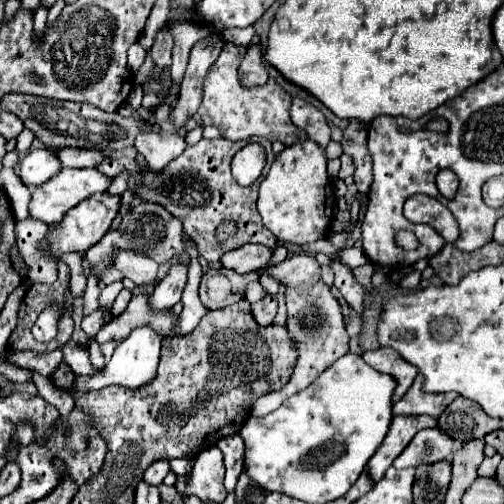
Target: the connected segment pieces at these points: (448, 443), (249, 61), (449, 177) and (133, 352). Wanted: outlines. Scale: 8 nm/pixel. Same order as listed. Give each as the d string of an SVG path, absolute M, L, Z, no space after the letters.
M438 427L422 429L408 447L396 457L394 467L406 469L406 467L418 467L424 463L436 463L442 459L448 459L452 455L454 441L448 433L444 433Z
M252 45L246 53L246 57L242 59L240 63L240 83L244 87L256 87L256 85L264 85L268 81L268 73L264 69L264 63L262 63L262 51L258 45Z
M445 169L439 172L436 177L436 185L440 194L447 199L454 198L454 186L459 185L457 176L450 169Z
M142 325L136 327L114 351L110 363L104 367L102 373L92 375L92 377L76 377L76 391L90 391L90 389L102 389L108 385L124 385L136 389L138 385L144 385L146 381L154 379L156 367L158 367L158 357L160 357L160 341L162 337L150 327Z

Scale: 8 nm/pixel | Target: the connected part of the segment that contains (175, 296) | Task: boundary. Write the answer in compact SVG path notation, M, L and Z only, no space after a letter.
M174 265L170 269L168 277L158 283L158 287L154 289L152 295L148 295L148 307L156 313L172 309L180 301L180 295L182 295L184 283L186 283L186 273L188 273L188 269L184 265Z

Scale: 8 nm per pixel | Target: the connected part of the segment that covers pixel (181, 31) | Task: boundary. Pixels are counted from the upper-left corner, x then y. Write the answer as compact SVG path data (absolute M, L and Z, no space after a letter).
M174 25L174 57L172 57L172 67L170 75L176 85L182 83L184 71L186 71L186 61L188 53L194 47L194 41L200 41L202 37L208 37L210 29L200 27L200 25Z

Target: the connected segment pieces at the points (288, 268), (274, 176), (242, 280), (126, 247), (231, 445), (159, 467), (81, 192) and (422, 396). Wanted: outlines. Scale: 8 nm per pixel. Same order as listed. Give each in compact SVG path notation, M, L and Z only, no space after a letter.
M292 255L286 261L282 261L278 267L266 269L266 273L274 275L280 283L284 283L290 293L286 293L286 305L288 305L288 333L298 345L298 363L294 367L294 373L290 381L280 389L272 391L258 399L252 407L254 417L264 417L272 411L276 411L290 395L306 389L322 371L326 371L336 359L348 353L348 333L344 329L342 311L334 295L330 293L330 287L320 279L320 263L312 255Z
M310 139L284 147L258 189L258 213L262 215L266 229L270 229L282 243L308 245L324 239L328 233L332 225L332 207L334 193L326 173L324 149L318 149Z
M220 269L220 273L222 273L224 277L228 277L228 281L230 281L230 285L232 285L232 295L234 295L234 297L242 297L246 285L252 283L252 281L258 281L258 277L260 277L260 273L238 275L238 273L230 271L230 269Z
M140 203L130 207L130 211L122 217L122 223L118 229L110 229L96 245L92 245L88 251L82 253L84 261L88 263L88 275L102 275L108 265L114 263L114 253L116 251L132 251L146 255L154 259L156 263L166 263L172 257L178 257L186 253L186 243L184 243L184 229L180 227L180 221L172 217L166 209L154 203Z
M240 433L224 437L218 441L218 449L224 453L224 465L226 465L226 481L224 487L228 493L232 493L234 483L238 481L238 475L244 467L244 439Z
M160 459L160 461L152 463L152 465L146 469L146 473L144 473L144 477L142 477L142 479L144 479L148 485L158 487L158 485L162 483L162 479L168 475L168 471L170 471L168 461L166 461L166 459Z
M94 167L60 169L50 181L46 181L44 185L40 185L32 191L32 199L28 203L28 215L46 225L52 225L54 221L60 221L60 217L62 217L62 213L66 213L66 209L72 209L74 205L78 205L86 197L94 195L96 191L104 191L110 185L110 181L112 179L102 177L102 173L98 173Z
M416 377L408 393L392 407L394 415L430 415L438 419L442 411L454 401L458 393L424 393L422 377Z

